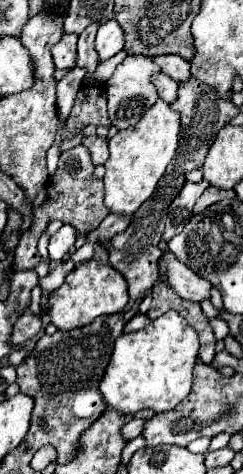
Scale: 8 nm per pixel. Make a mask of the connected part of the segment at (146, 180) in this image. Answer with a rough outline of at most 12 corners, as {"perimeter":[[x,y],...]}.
{"perimeter":[[157,100],[109,140],[105,204],[133,214],[179,148],[179,114]]}

